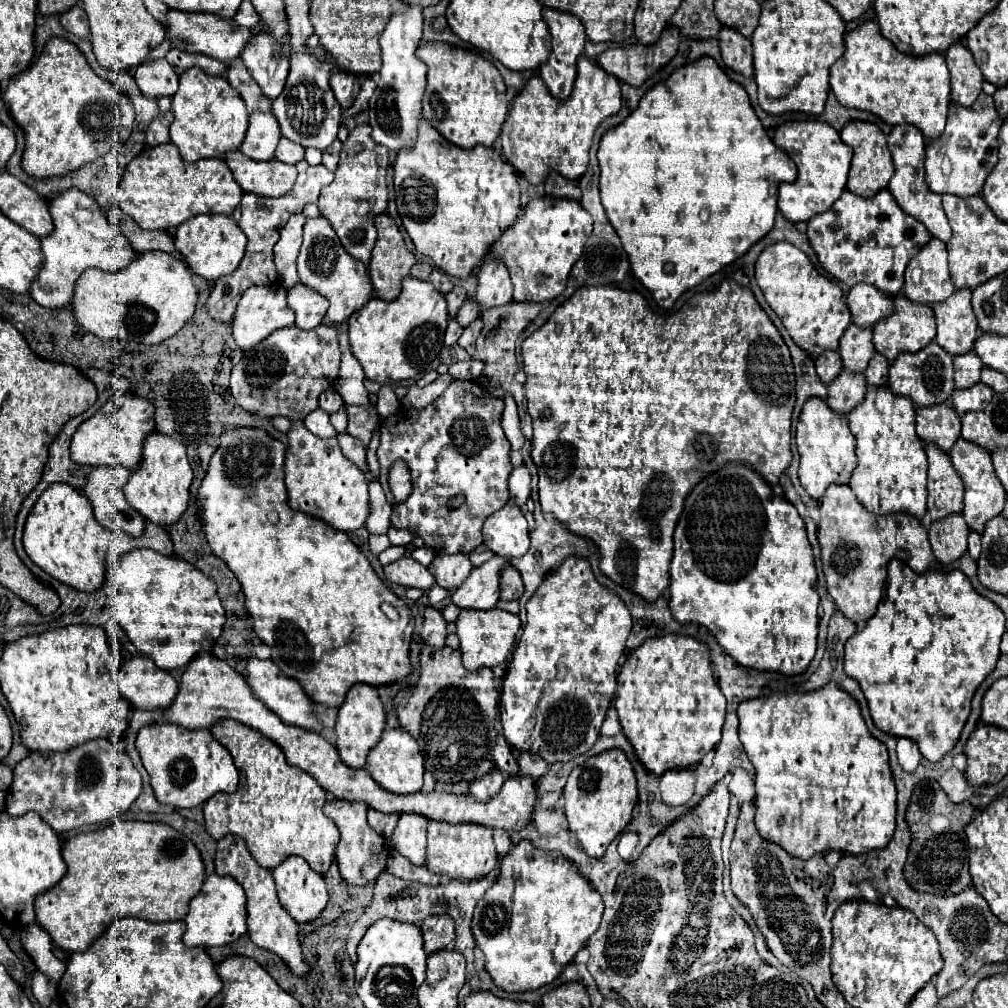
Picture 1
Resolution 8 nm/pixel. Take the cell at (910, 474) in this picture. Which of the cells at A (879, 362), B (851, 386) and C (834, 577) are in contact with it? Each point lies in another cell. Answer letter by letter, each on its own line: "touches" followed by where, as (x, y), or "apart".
A: touches (877, 387)
B: touches (860, 403)
C: touches (879, 514)

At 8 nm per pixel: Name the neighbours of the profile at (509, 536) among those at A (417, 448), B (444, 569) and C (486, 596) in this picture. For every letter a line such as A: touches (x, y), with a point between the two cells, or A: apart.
A: touches (487, 517)
B: apart
C: touches (500, 556)

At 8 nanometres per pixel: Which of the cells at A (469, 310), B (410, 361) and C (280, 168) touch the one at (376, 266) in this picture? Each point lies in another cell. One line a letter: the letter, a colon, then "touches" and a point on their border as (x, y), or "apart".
A: apart
B: touches (397, 296)
C: apart

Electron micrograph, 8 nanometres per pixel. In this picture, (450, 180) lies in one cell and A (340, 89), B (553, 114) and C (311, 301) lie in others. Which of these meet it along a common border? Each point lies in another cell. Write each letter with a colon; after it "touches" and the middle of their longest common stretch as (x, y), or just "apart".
A: apart
B: touches (510, 164)
C: apart

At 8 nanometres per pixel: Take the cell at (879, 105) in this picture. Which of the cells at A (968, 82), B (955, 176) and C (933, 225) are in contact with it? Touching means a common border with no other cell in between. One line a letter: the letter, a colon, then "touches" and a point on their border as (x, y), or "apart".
A: touches (949, 76)
B: touches (945, 124)
C: touches (915, 127)

